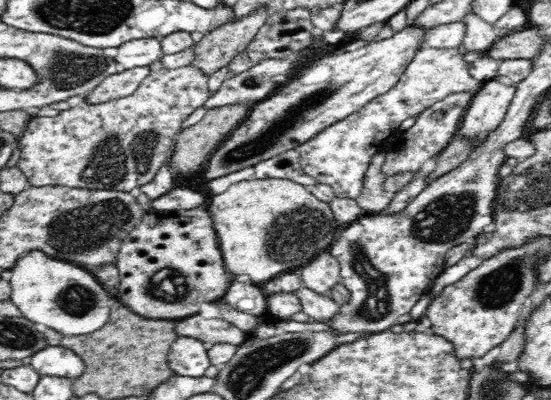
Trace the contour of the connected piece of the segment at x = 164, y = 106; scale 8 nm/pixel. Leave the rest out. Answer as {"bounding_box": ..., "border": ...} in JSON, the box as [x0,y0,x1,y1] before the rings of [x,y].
{"bounding_box":[17,66,211,193],"border":[[[194,66],[175,70],[161,68],[150,72],[128,97],[101,104],[86,104],[82,100],[71,109],[60,112],[57,117],[33,116],[19,141],[21,157],[17,166],[24,172],[29,187],[52,185],[80,190],[122,190],[124,193],[136,193],[141,186],[151,183],[160,168],[168,163],[174,137],[182,131],[184,120],[196,108],[202,107],[211,96],[208,78]]]}

